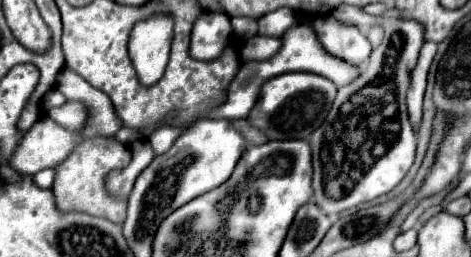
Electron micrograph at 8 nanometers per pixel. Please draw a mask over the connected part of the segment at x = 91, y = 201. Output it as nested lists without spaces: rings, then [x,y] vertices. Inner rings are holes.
[[[113,136],[111,138],[93,138],[91,142],[83,142],[83,146],[75,148],[75,154],[67,158],[67,162],[61,162],[55,166],[55,182],[53,182],[53,194],[57,200],[57,206],[61,212],[71,212],[79,210],[91,216],[99,216],[111,222],[123,222],[125,220],[125,206],[123,202],[107,196],[103,180],[107,172],[115,168],[125,168],[131,162],[131,150],[117,142]]]

